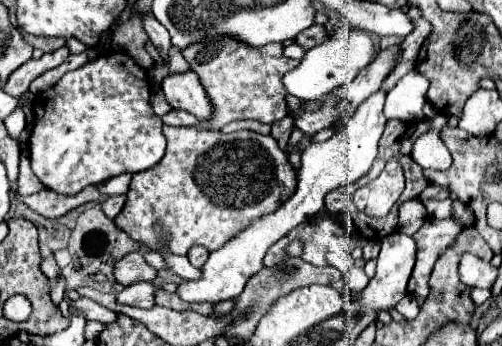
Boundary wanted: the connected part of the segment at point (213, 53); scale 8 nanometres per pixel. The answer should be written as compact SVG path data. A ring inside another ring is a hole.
M209 36L197 44L191 44L183 50L185 60L191 64L191 70L199 74L203 88L207 90L211 102L215 104L215 118L207 124L201 122L203 128L215 128L219 130L221 126L229 124L231 120L241 120L241 118L253 118L265 124L273 124L275 120L283 120L287 116L287 90L281 82L283 74L289 72L291 68L299 66L299 60L291 60L283 56L283 44L267 44L263 48L253 48L237 38L231 36Z

